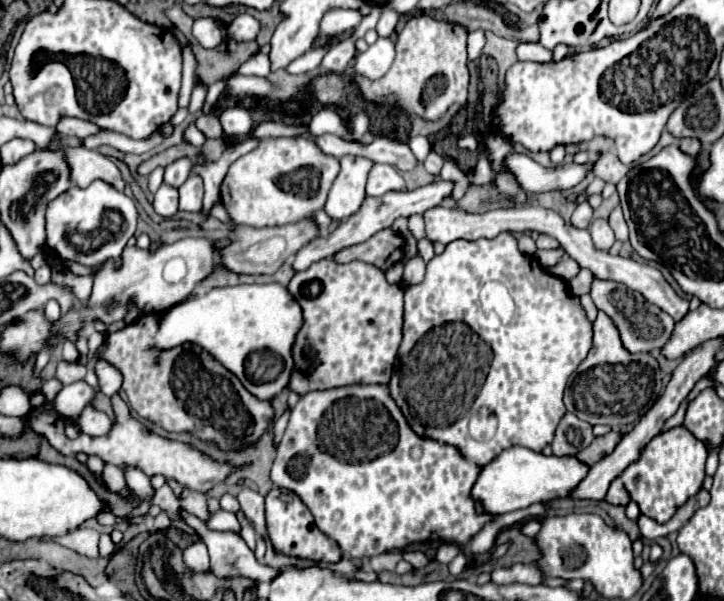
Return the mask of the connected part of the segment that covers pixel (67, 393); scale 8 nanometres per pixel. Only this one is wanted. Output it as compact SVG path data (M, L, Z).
M77 381L71 385L63 385L63 389L51 401L53 411L61 417L79 417L81 411L91 403L95 391L85 383Z

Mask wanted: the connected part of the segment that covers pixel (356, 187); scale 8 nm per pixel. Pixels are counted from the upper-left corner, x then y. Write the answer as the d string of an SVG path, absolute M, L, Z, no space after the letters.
M353 155L341 157L341 171L325 203L325 213L333 221L345 221L359 211L365 199L365 181L371 167L373 161L365 157L353 157Z

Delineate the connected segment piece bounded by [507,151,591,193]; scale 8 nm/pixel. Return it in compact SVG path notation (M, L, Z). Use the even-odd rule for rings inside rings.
M511 153L507 157L507 169L513 171L517 181L525 191L539 193L539 191L553 191L553 189L571 189L585 179L591 171L591 163L565 163L553 169L541 167L529 155Z

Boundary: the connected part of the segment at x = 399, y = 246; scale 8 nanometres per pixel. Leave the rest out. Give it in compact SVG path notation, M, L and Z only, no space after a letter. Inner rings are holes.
M391 229L379 231L377 235L373 235L371 239L367 239L361 245L353 245L347 249L341 249L333 259L337 259L339 263L347 263L347 261L367 261L371 265L377 265L379 269L387 271L391 265L395 265L397 261L401 261L403 257L403 237L393 233Z

